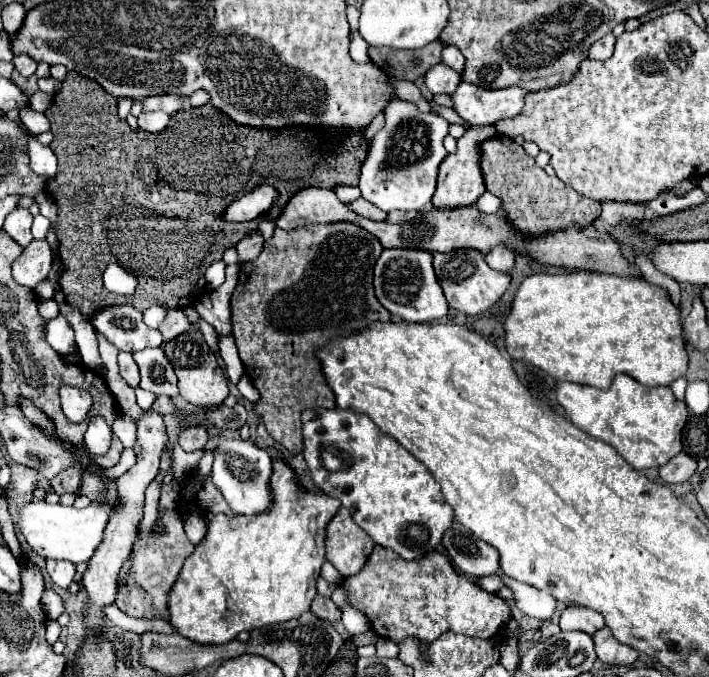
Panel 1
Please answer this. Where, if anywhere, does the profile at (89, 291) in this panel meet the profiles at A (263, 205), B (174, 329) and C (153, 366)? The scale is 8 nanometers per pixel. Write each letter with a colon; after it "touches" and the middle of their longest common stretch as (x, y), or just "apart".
A: touches (242, 196)
B: touches (176, 307)
C: apart

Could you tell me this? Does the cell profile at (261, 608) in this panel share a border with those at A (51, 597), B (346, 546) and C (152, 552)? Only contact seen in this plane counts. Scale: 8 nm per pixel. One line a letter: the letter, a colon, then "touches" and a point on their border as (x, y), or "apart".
A: apart
B: touches (325, 535)
C: touches (175, 581)

